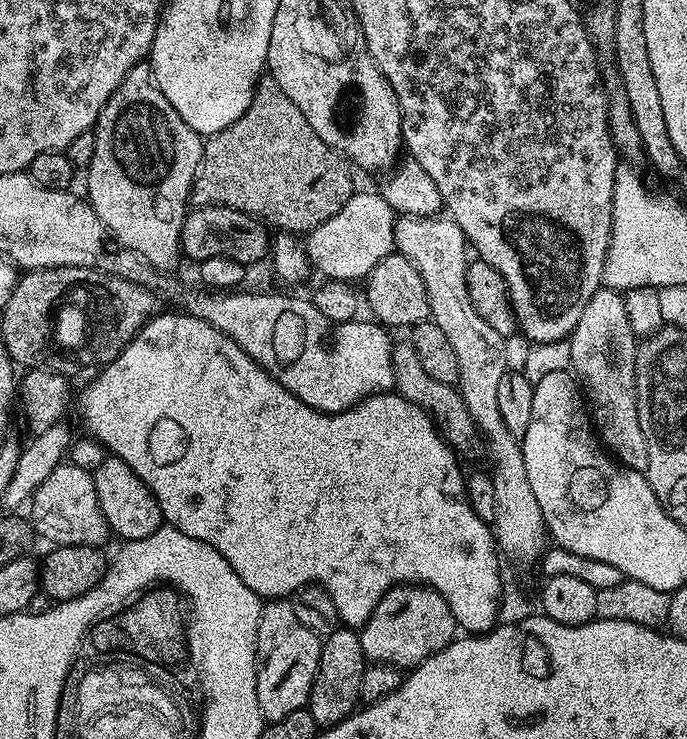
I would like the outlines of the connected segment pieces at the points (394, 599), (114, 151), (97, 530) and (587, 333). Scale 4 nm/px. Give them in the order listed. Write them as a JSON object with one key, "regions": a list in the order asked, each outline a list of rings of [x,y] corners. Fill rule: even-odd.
{"regions":[[[[397,584],[374,606],[359,633],[362,650],[369,661],[411,670],[457,639],[458,625],[442,594],[422,584]]],[[[148,62],[135,64],[122,78],[118,90],[106,102],[100,117],[96,119],[96,145],[94,158],[86,170],[88,176],[88,192],[86,199],[98,218],[104,223],[105,229],[122,246],[130,246],[150,262],[159,272],[172,270],[182,260],[180,235],[182,222],[190,211],[192,183],[196,173],[200,171],[200,154],[202,137],[195,132],[166,102],[166,94],[158,90],[156,79],[152,73],[152,65]]],[[[61,462],[46,482],[38,486],[38,490],[30,501],[30,519],[32,527],[36,530],[36,535],[41,541],[49,540],[49,545],[59,546],[90,546],[91,548],[100,548],[104,546],[108,538],[110,539],[110,529],[108,522],[102,512],[102,506],[98,506],[98,494],[94,490],[94,475],[86,469],[78,467],[71,462]]],[[[599,288],[586,302],[586,310],[582,310],[582,318],[578,318],[578,326],[567,341],[568,356],[601,445],[625,468],[647,473],[650,454],[646,454],[646,434],[642,434],[642,422],[638,422],[636,397],[638,335],[632,329],[623,298],[612,288]]]]}

